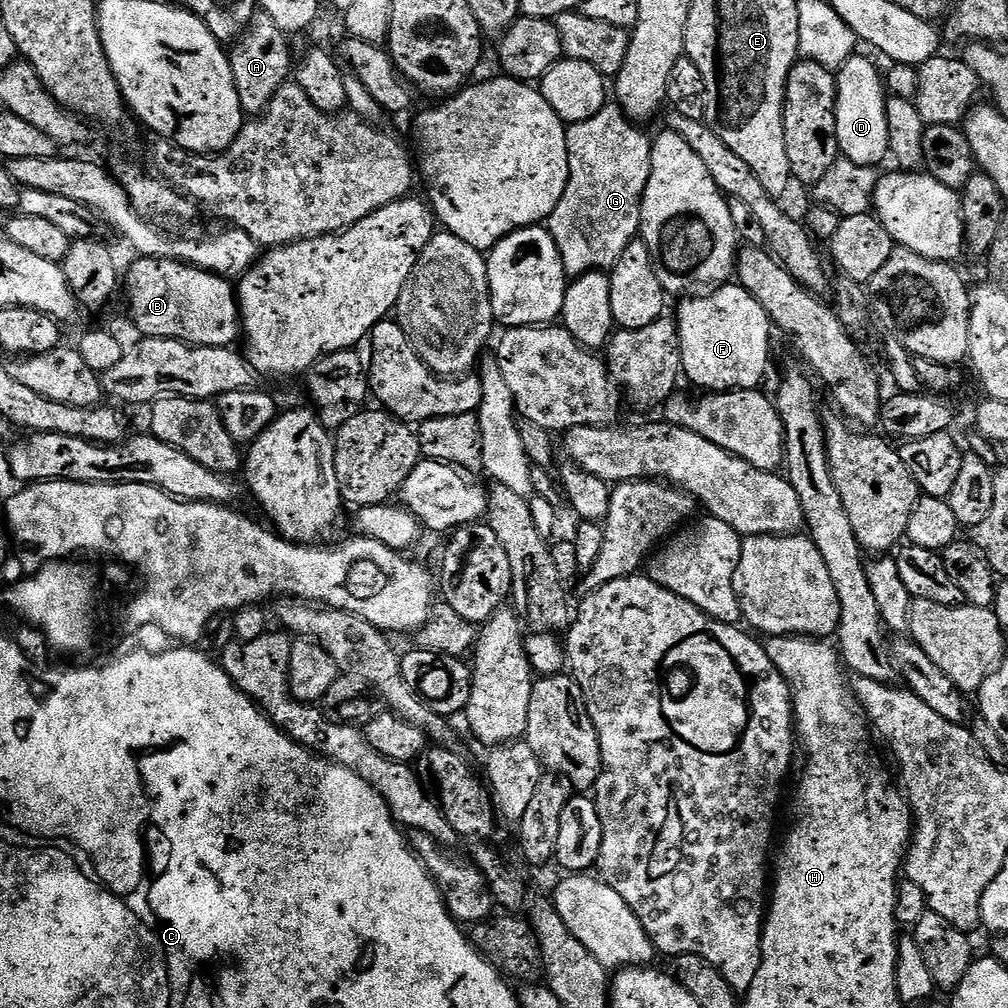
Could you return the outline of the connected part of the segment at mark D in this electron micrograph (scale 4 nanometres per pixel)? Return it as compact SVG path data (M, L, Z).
M860 54L853 55L851 61L839 69L836 77L836 133L843 159L876 166L883 156L889 155L884 113L886 92L881 85L880 88L875 78L868 76L868 64Z

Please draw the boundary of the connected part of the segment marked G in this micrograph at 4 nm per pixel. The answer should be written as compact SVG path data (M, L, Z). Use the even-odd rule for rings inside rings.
M615 102L605 104L592 118L586 118L586 122L567 125L566 150L570 174L562 202L554 206L546 221L548 232L554 238L554 246L558 246L565 277L575 278L587 272L615 268L626 246L637 239L644 191L650 178L653 141L653 137L647 136L640 128L643 127L629 120L628 115Z

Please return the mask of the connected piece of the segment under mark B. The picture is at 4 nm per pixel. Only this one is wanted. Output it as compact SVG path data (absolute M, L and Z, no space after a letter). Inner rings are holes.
M142 256L136 259L133 259L133 264L129 266L128 272L126 268L126 275L123 277L122 280L122 288L128 291L128 312L132 315L132 324L134 327L140 331L139 335L141 337L153 340L154 338L162 338L163 340L177 340L178 342L182 342L183 344L192 344L196 348L201 348L202 346L210 346L211 348L230 348L233 347L241 339L242 336L242 325L240 322L240 306L238 303L238 292L237 289L234 287L233 281L231 279L225 278L223 276L218 275L216 272L207 272L205 268L196 268L193 264L184 264L181 260L167 260L166 258L158 258L157 256Z

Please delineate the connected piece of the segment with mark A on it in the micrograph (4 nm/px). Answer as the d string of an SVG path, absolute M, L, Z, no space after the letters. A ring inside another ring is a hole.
M257 14L248 31L235 41L236 49L231 49L230 59L234 86L245 113L263 113L280 87L289 83L294 72L294 56L292 60L292 48L288 45L288 40L286 33L269 16Z

